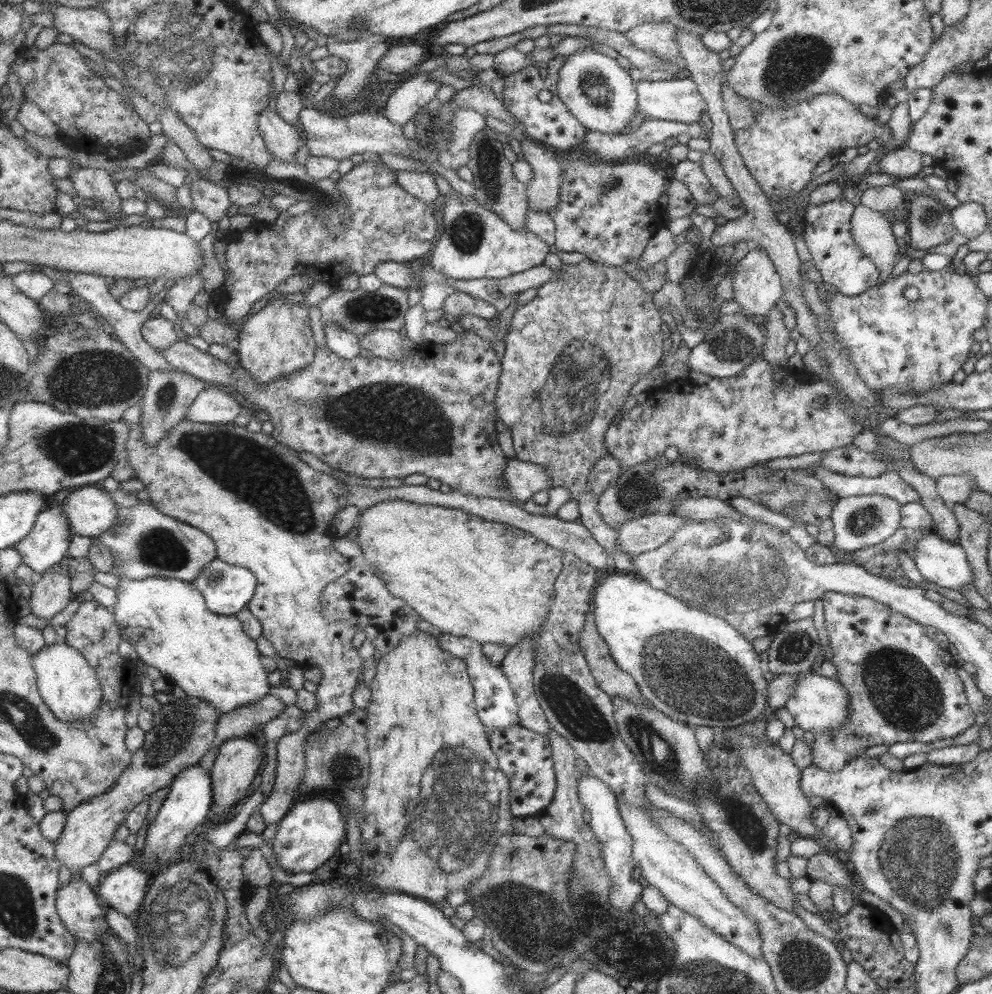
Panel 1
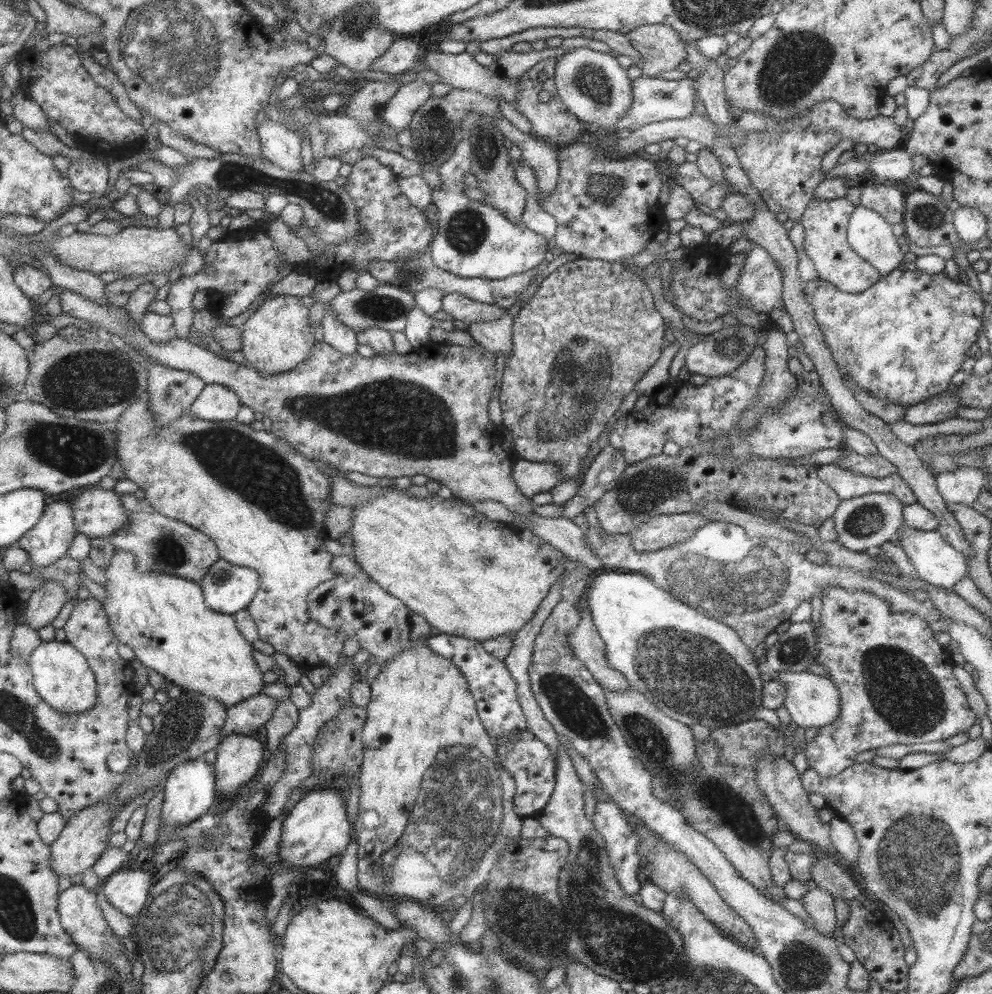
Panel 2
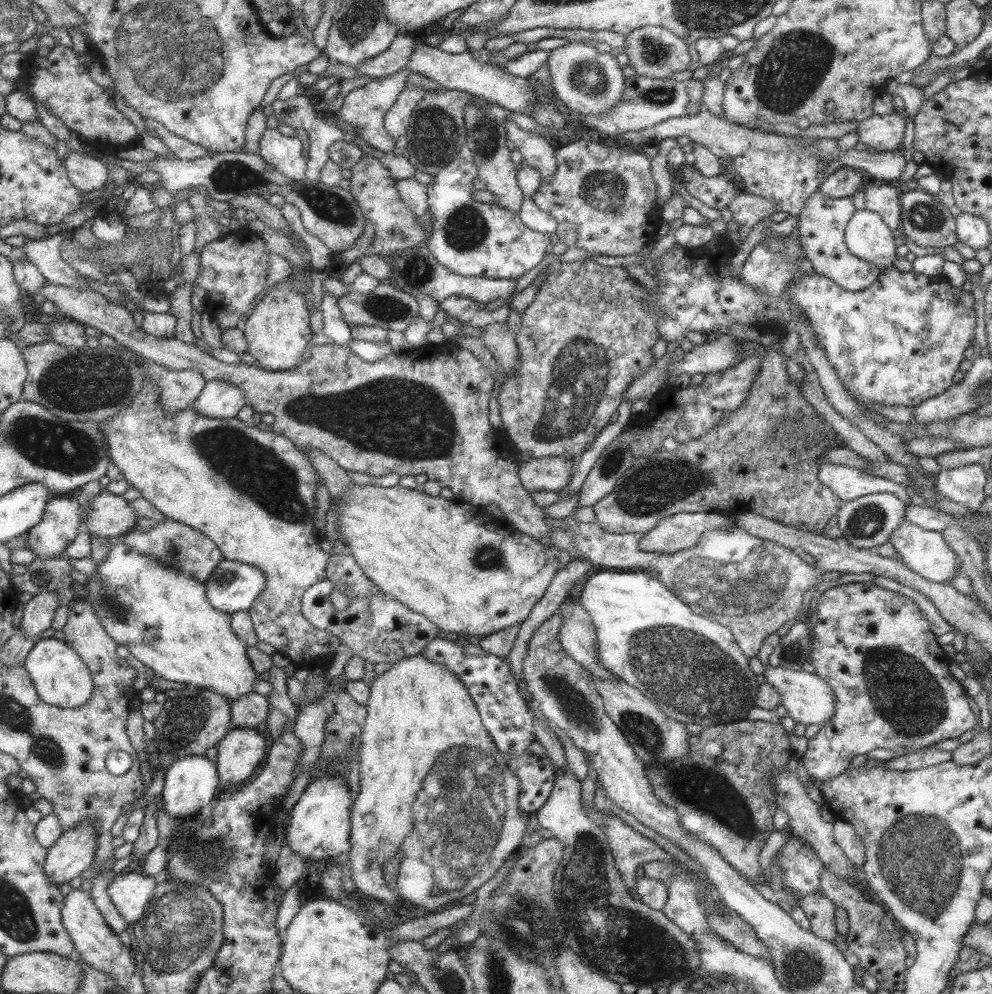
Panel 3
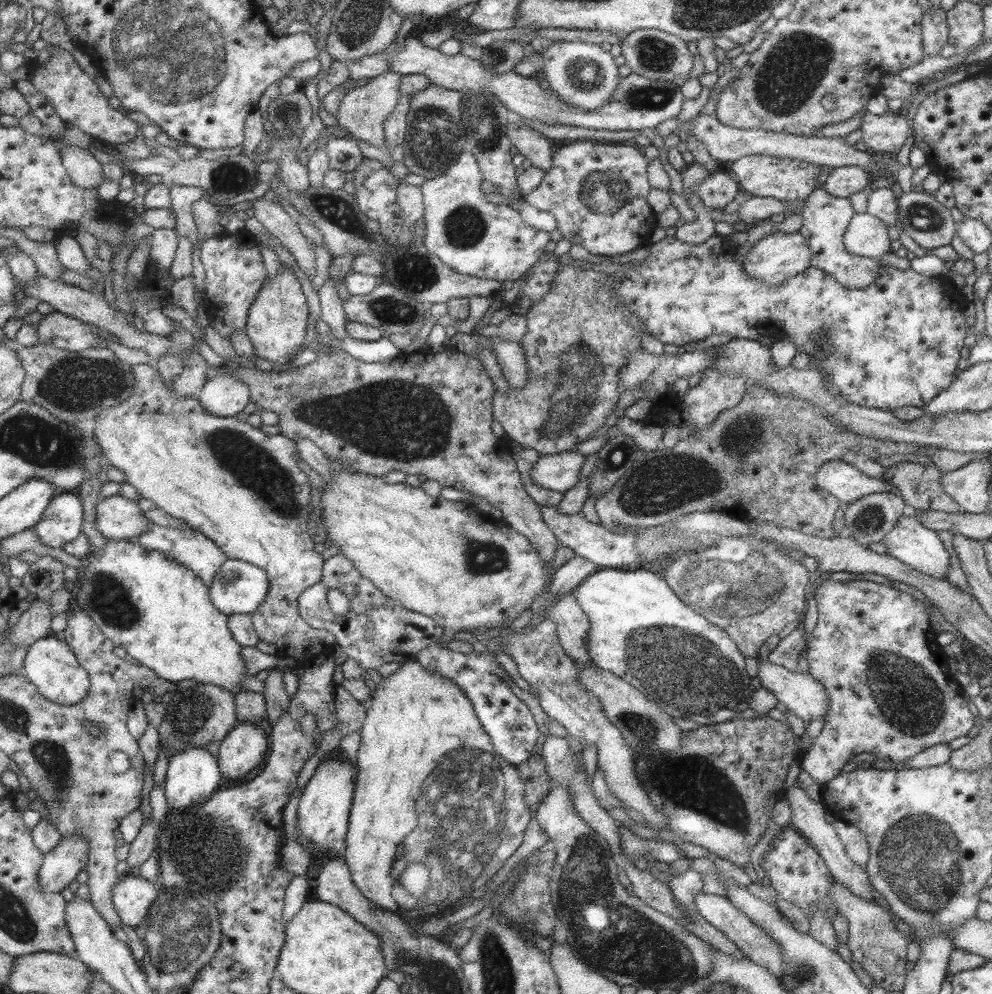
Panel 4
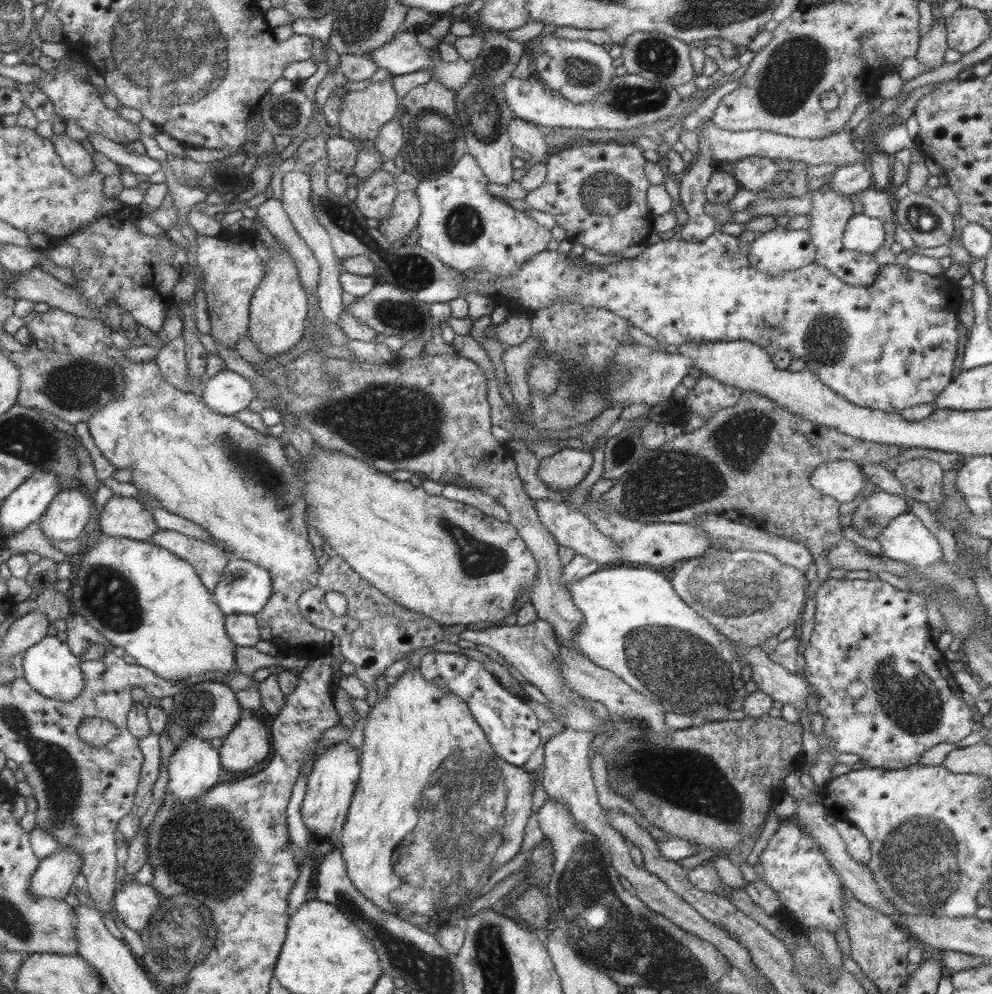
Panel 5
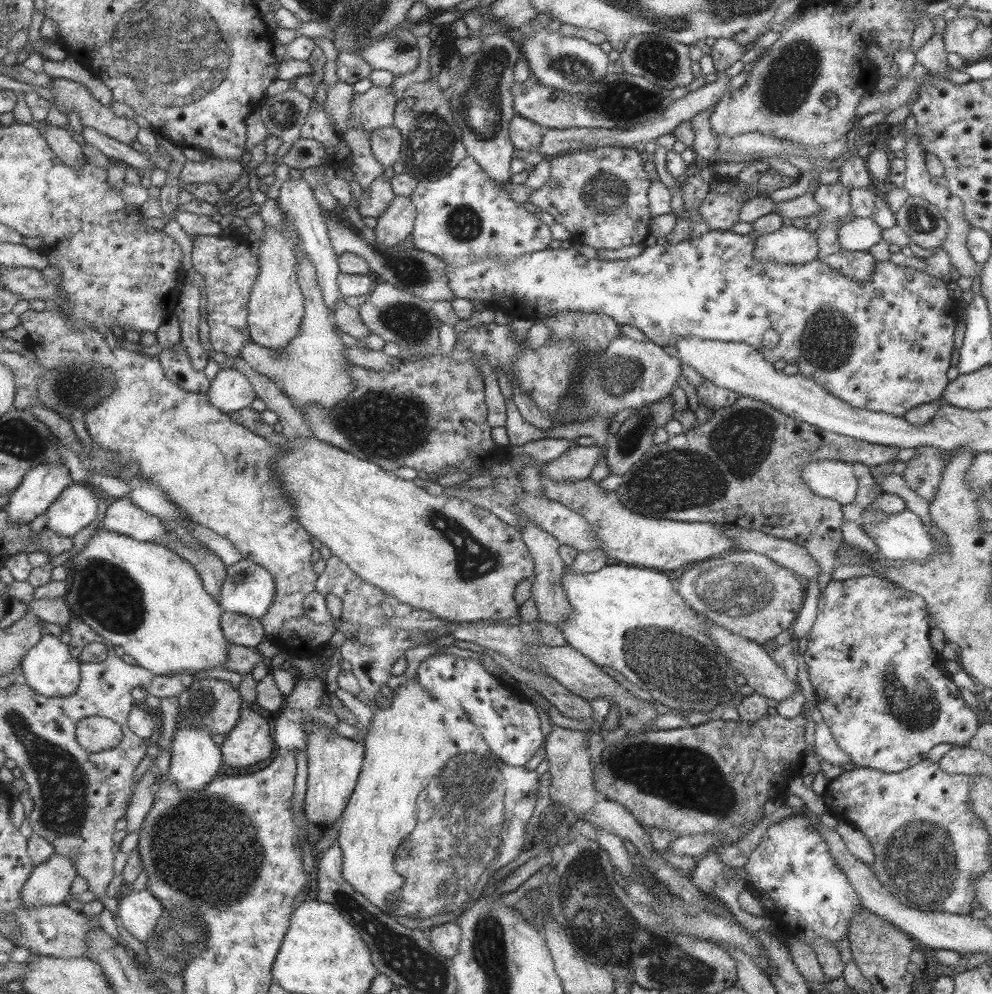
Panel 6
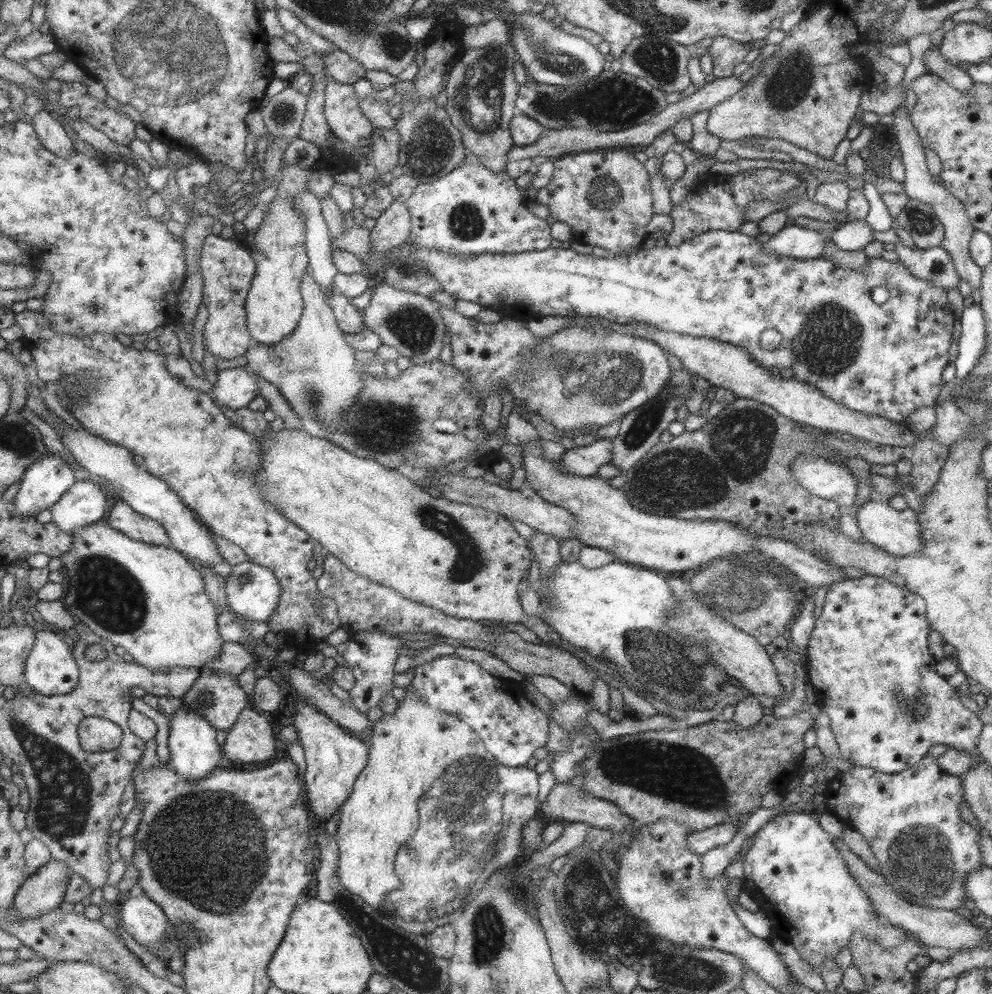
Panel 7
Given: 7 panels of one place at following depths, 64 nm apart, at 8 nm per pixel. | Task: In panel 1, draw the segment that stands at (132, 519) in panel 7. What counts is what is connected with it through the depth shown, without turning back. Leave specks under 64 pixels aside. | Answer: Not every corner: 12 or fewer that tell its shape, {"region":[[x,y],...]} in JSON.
{"region":[[88,485],[63,505],[76,535],[98,539],[116,525],[109,491]]}

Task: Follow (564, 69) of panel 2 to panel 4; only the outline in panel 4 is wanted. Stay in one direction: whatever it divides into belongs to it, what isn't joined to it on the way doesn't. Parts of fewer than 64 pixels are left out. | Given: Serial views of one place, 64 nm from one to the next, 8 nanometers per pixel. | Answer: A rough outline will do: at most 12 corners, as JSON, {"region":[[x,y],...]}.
{"region":[[552,41],[540,77],[567,104],[599,108],[620,81],[609,52]]}

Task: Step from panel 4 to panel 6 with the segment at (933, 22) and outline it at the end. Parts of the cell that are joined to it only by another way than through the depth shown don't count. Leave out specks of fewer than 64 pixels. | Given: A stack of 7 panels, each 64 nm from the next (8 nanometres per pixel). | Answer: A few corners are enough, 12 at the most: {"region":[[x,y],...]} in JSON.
{"region":[[942,35],[931,37],[914,58],[927,72],[965,84],[969,76],[949,70]]}

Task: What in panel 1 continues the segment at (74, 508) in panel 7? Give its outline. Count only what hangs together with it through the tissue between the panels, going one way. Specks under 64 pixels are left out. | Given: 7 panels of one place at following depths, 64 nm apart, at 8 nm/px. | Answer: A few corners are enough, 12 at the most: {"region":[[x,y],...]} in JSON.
{"region":[[55,506],[14,548],[35,574],[70,556],[69,515]]}

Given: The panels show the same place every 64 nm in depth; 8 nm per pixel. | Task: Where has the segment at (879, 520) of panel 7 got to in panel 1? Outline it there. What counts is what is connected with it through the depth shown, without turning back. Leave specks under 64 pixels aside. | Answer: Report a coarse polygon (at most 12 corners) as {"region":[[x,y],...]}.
{"region":[[925,534],[913,560],[926,582],[960,592],[972,572],[959,545]]}

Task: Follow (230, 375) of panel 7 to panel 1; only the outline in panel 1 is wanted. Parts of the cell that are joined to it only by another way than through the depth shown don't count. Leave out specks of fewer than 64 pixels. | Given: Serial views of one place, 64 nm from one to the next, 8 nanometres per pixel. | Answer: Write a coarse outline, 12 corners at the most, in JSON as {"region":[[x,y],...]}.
{"region":[[204,387],[187,422],[228,424],[242,407],[216,387]]}

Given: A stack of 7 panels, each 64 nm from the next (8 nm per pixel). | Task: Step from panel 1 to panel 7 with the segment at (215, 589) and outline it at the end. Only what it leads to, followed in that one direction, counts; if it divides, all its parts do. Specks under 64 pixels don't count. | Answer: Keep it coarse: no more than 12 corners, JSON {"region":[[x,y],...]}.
{"region":[[249,560],[225,583],[237,617],[267,622],[282,587],[274,571]]}

